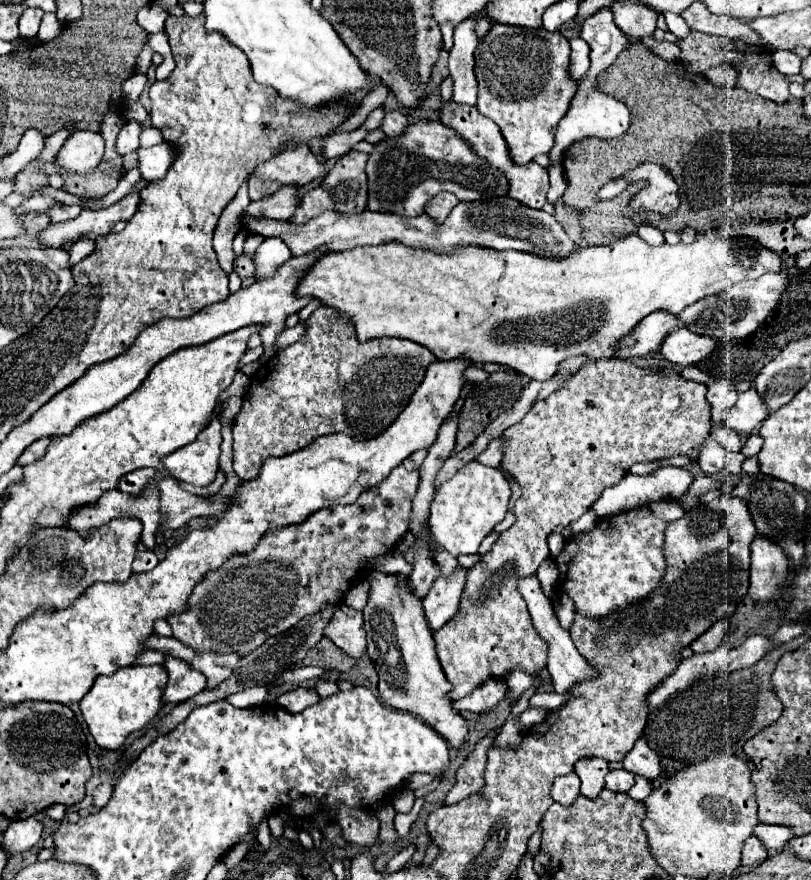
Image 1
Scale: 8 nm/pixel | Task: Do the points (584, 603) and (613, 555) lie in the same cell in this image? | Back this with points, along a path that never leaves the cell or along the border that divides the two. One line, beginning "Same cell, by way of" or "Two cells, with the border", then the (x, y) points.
Same cell, by way of (611, 553)

